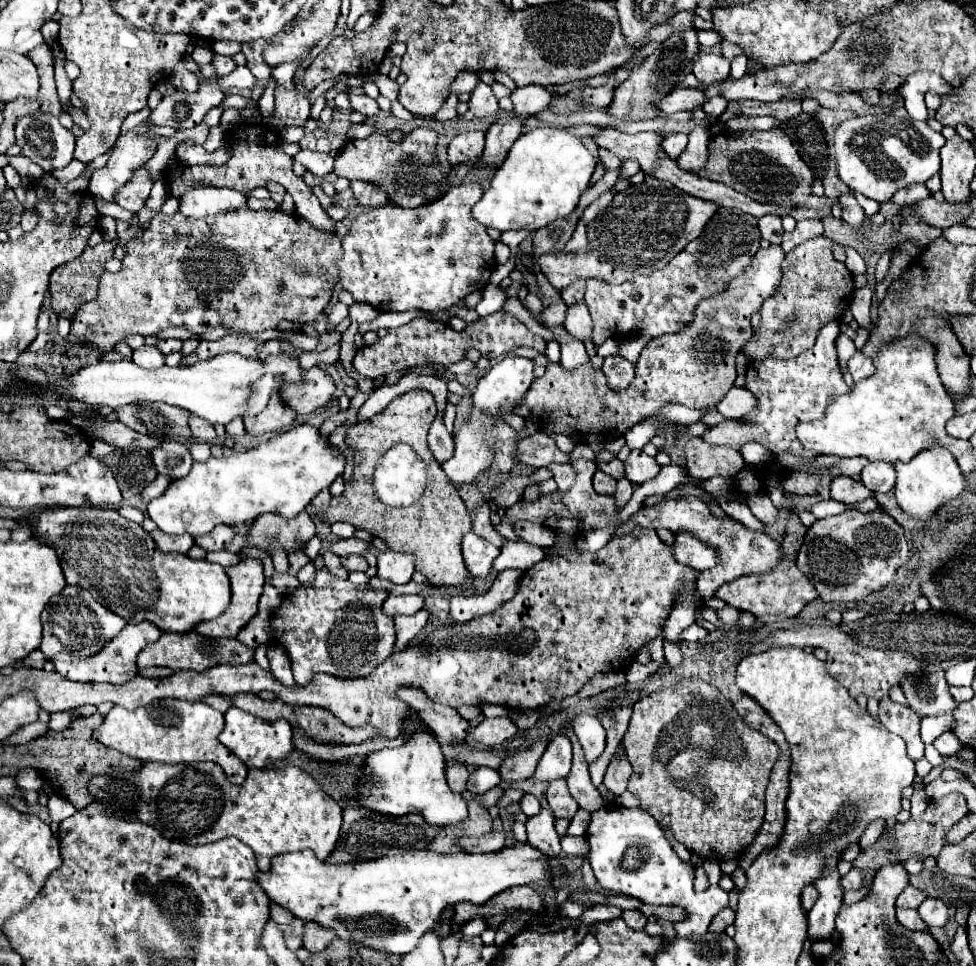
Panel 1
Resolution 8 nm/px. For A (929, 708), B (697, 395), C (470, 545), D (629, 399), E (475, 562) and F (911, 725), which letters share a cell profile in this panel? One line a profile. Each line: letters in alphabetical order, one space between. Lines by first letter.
A
B D
C E
F

